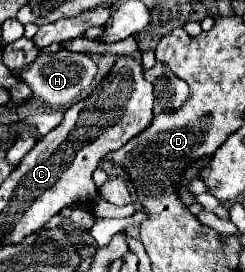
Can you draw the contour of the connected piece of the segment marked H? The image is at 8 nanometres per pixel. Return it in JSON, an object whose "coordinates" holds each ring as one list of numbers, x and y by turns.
{"coordinates":[[59,50,59,52,41,54,41,56,31,64,31,68,29,68,25,74,21,74,21,78,23,78,25,84,33,90,33,96,41,98,41,100,47,102,47,104,61,106,61,104,71,104,71,102,75,102,75,98,77,98,85,88,89,88,89,84,91,84,93,78,97,76,97,72,99,72,99,68,97,68,97,64,91,60,89,54]]}

